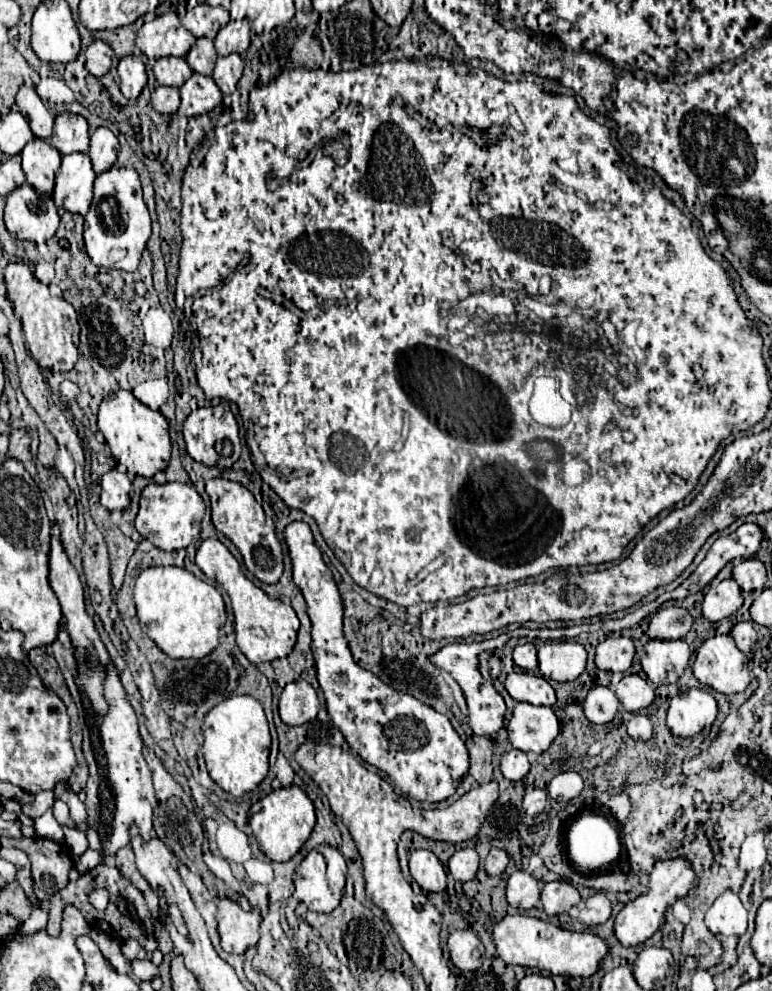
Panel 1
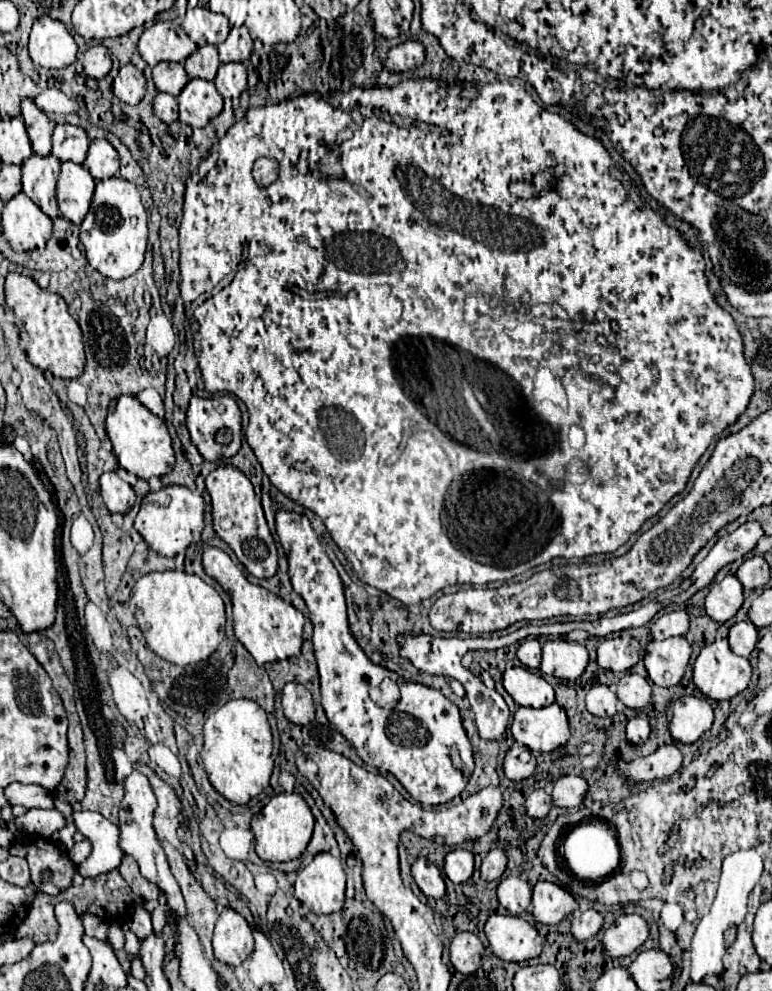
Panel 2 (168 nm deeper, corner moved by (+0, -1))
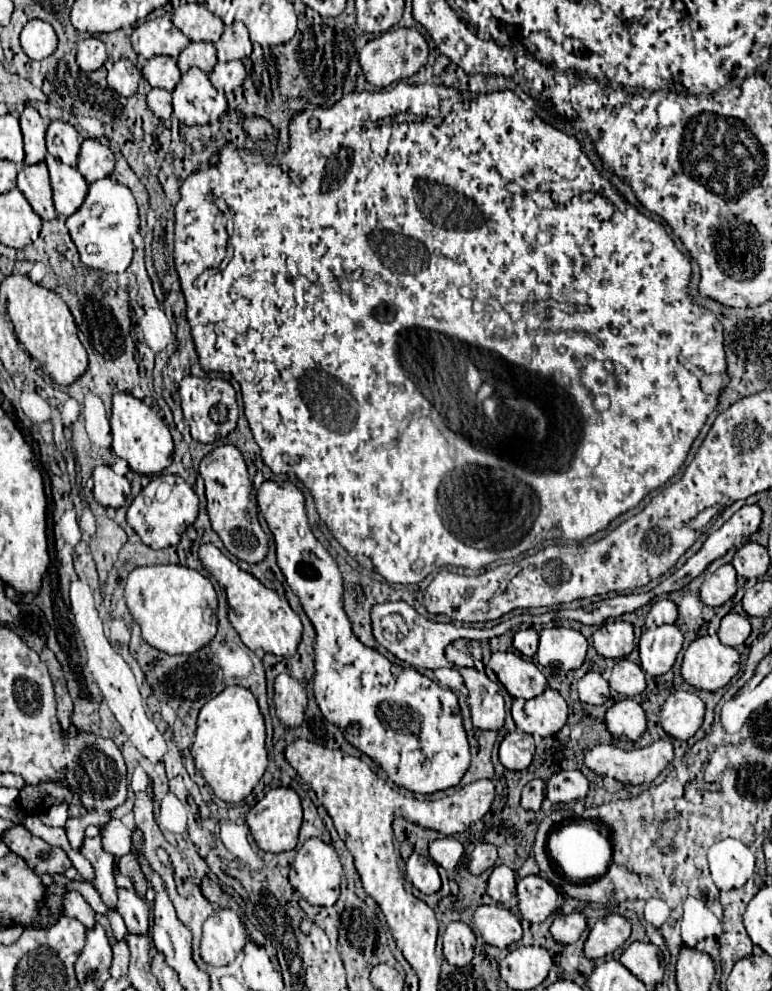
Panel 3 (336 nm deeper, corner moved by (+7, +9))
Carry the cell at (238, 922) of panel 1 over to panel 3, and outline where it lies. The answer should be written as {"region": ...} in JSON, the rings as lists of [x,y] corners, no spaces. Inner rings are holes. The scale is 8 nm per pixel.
{"region":[[[220,909],[204,923],[200,957],[206,965],[230,965],[246,945],[246,929],[232,909]]]}

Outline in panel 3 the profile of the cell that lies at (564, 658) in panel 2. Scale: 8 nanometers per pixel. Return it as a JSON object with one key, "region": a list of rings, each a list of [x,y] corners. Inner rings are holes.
{"region":[[[552,627],[540,631],[540,647],[536,659],[544,667],[558,667],[564,671],[578,669],[588,651],[586,637],[576,629]]]}

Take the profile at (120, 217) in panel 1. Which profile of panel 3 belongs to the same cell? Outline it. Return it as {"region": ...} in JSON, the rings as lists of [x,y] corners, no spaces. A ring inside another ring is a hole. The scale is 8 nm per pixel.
{"region":[[[110,177],[92,183],[84,205],[66,221],[70,237],[78,247],[80,261],[86,267],[108,273],[124,273],[128,269],[132,261],[132,237],[138,233],[138,225],[138,207],[132,191]]]}

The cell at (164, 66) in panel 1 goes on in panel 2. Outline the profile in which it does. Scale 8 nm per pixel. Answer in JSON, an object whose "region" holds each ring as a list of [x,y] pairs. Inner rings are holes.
{"region":[[[161,61],[153,67],[153,81],[159,91],[179,95],[181,89],[189,83],[189,77],[183,69],[181,63],[171,63],[171,61]]]}

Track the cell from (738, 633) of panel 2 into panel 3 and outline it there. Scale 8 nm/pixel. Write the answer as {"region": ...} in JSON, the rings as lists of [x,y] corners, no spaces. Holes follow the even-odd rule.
{"region":[[[728,613],[718,629],[720,641],[728,647],[740,647],[748,639],[748,635],[750,635],[750,621],[736,613]]]}

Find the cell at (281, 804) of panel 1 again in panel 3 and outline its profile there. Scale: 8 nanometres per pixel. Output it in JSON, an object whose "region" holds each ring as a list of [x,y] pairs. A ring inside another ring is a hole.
{"region":[[[276,787],[270,789],[264,799],[260,799],[246,817],[246,823],[250,827],[250,833],[254,837],[254,841],[258,843],[258,847],[262,851],[270,851],[270,853],[282,853],[282,851],[290,851],[296,847],[298,841],[298,829],[302,825],[302,807],[300,807],[300,797],[296,795],[294,789],[290,787]]]}

